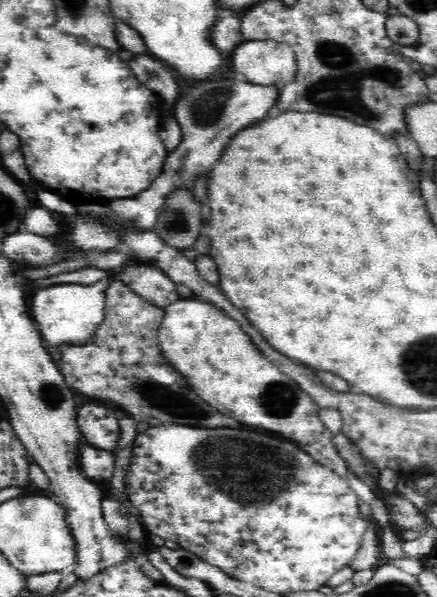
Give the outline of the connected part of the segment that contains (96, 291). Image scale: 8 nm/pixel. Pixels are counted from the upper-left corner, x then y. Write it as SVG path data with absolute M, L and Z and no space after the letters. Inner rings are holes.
M100 279L89 285L60 283L41 288L32 297L33 320L36 321L47 346L53 348L87 347L93 343L101 323L105 323L106 297L110 279Z

